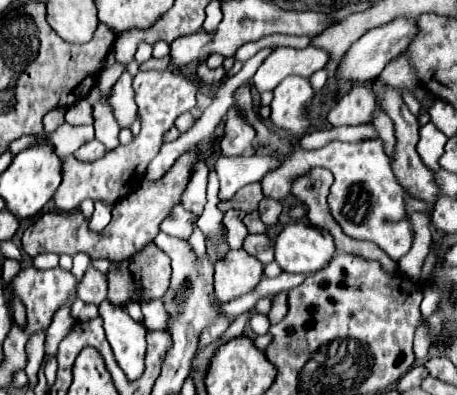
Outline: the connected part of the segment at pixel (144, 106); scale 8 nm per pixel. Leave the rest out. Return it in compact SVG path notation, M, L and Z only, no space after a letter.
M170 69L164 71L138 71L134 77L134 101L138 105L138 117L142 119L142 131L130 145L120 145L118 149L106 151L104 157L86 163L78 161L74 157L64 159L66 161L66 173L62 175L62 185L58 187L54 195L54 203L60 211L70 213L72 209L78 209L78 205L84 199L104 199L108 203L116 203L118 199L126 197L130 191L134 191L146 173L148 163L158 155L164 133L174 125L176 117L190 111L196 105L196 85L184 79L182 75L172 73Z

